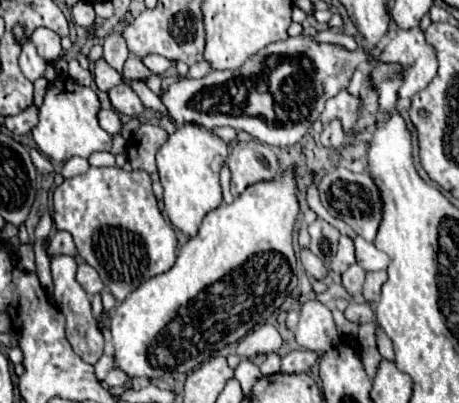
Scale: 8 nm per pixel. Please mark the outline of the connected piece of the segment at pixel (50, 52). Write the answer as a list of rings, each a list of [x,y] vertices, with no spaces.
[[[36,28],[36,30],[30,34],[30,42],[36,46],[38,54],[40,54],[46,62],[54,62],[54,60],[62,54],[60,36],[58,36],[54,30]]]

